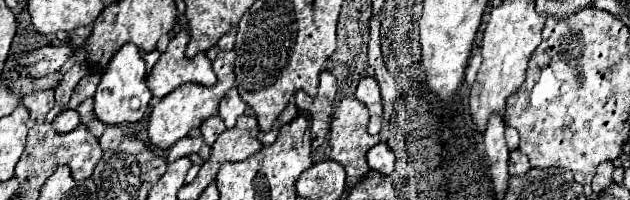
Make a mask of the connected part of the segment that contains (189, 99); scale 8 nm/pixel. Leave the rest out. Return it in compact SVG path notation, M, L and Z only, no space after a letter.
M218 53L218 57L214 59L212 67L214 67L214 73L218 77L216 85L212 87L204 87L204 85L196 85L196 83L186 83L182 87L176 87L172 93L168 93L166 97L162 97L154 109L152 109L152 115L148 119L148 137L150 141L160 147L160 149L168 149L172 147L178 139L186 137L190 129L194 127L200 127L202 121L206 121L208 117L212 115L218 115L218 105L220 105L220 99L224 97L224 93L228 89L234 87L236 79L234 79L234 71L232 71L232 61L234 61L234 53Z

